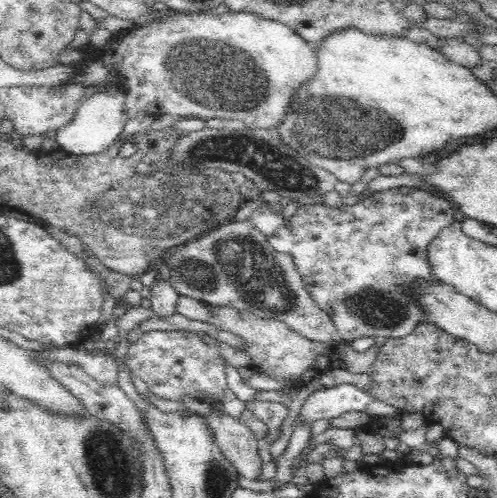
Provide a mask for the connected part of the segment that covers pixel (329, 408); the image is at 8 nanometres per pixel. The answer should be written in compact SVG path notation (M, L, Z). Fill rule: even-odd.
M342 382L342 384L333 387L325 387L314 391L306 399L297 418L316 422L316 420L322 418L338 418L346 412L365 412L369 416L392 417L394 419L398 419L403 415L402 411L398 410L397 407L374 402L374 398L372 398L368 391L358 388L354 384Z

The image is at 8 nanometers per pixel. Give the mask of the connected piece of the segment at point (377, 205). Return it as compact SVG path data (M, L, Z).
M401 186L391 188L390 190L373 192L367 198L361 197L361 200L354 205L347 205L345 202L337 207L330 207L322 202L301 205L286 224L282 225L274 234L271 234L266 239L268 239L268 243L270 243L270 247L272 247L274 251L284 255L290 255L310 297L316 302L316 305L331 318L332 323L336 326L336 331L338 331L344 341L343 344L346 345L346 342L361 337L371 337L374 340L378 338L388 339L402 337L413 332L414 328L422 322L419 308L417 308L415 302L405 294L405 288L403 287L409 283L422 283L423 281L436 280L428 264L426 248L428 248L430 241L436 238L436 234L448 225L451 225L454 221L456 221L454 219L454 210L452 210L452 206L450 206L446 200L436 198L434 194L423 189L413 190L406 186Z

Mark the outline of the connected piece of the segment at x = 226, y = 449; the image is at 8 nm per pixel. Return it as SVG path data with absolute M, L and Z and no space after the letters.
M211 410L206 416L215 443L224 456L234 465L240 475L258 480L263 464L258 454L258 440L246 425L226 412Z

